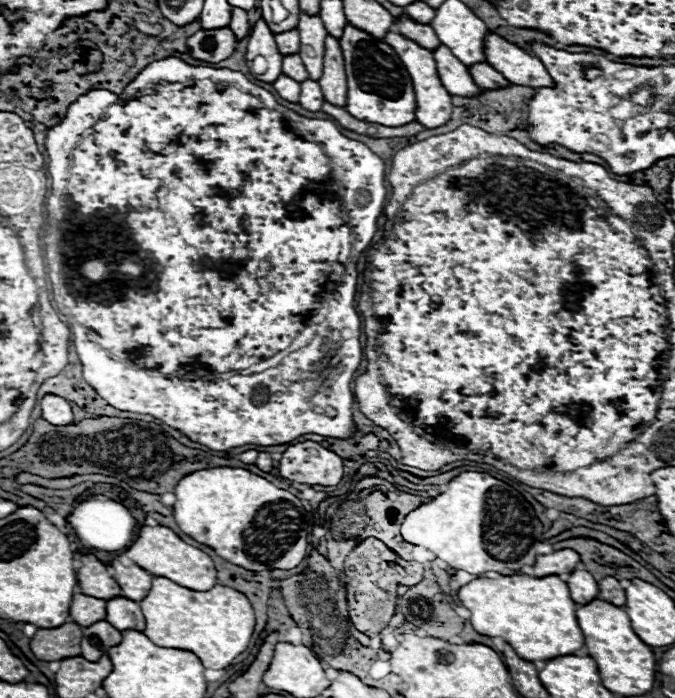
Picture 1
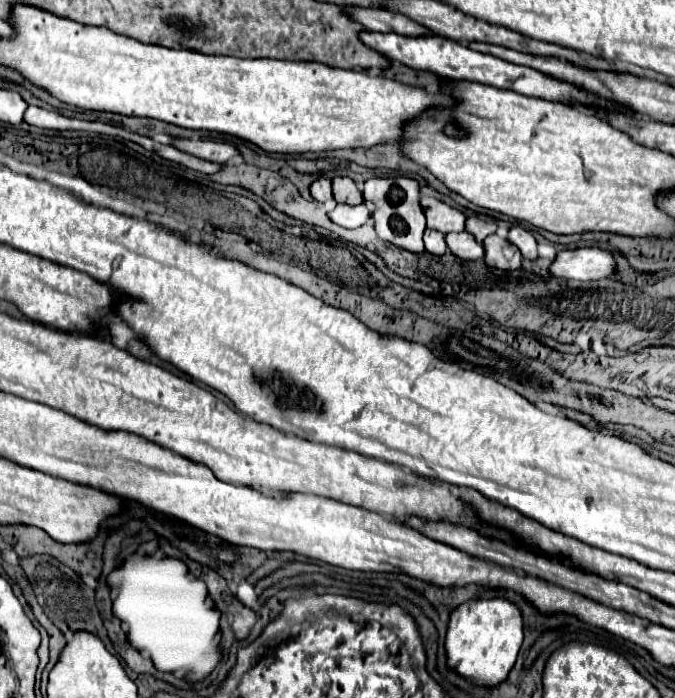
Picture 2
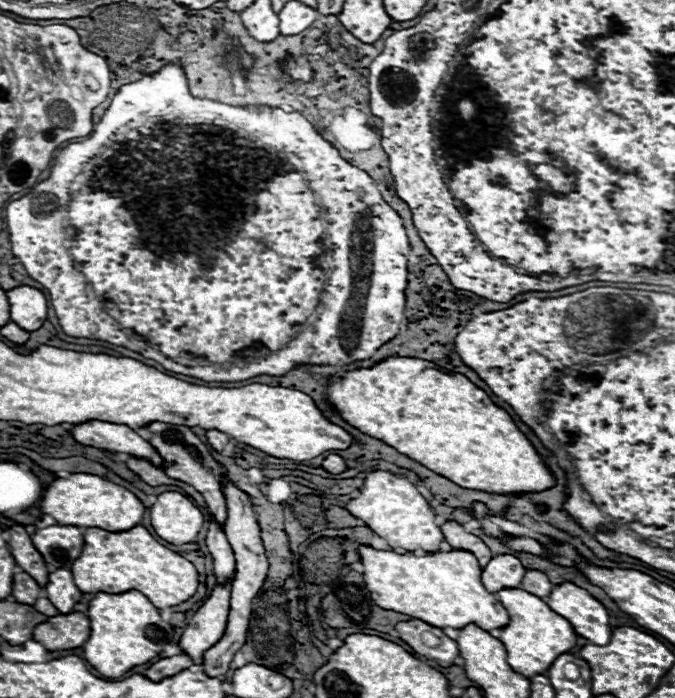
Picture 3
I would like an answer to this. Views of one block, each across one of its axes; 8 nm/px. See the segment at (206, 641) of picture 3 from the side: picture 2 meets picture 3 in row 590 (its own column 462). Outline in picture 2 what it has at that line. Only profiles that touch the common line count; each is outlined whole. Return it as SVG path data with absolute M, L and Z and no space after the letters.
M424 196L422 198L422 208L424 208L426 220L428 220L428 228L440 230L442 234L462 232L464 230L466 214L460 212L458 208L446 204L442 200L430 198L430 196Z

